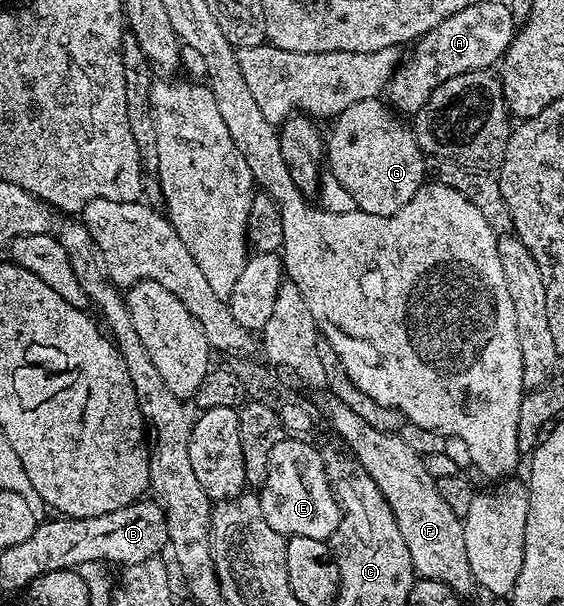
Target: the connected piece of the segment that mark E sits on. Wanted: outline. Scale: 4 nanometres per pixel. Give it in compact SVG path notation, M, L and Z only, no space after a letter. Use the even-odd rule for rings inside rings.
M286 436L270 448L270 464L264 485L259 487L258 497L266 524L288 538L310 536L314 540L328 540L340 527L342 511L336 503L336 494L330 484L324 482L320 458L309 450L303 437Z

